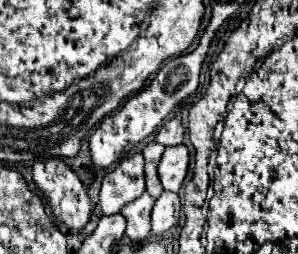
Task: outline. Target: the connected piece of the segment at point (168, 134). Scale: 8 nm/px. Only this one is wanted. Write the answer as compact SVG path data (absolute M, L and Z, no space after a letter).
M170 119L166 121L160 131L156 133L156 141L162 143L164 147L172 147L172 145L180 145L184 139L184 127L182 127L182 121L180 119Z

